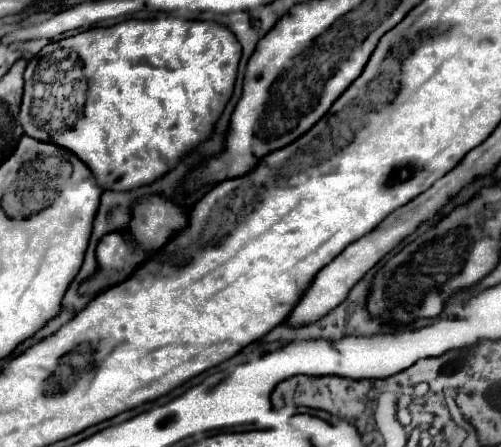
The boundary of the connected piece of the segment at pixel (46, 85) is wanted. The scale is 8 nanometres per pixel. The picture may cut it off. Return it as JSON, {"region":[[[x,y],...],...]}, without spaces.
{"region":[[[165,16],[91,28],[47,44],[29,60],[19,118],[27,136],[75,152],[103,188],[141,186],[163,176],[189,150],[211,136],[213,124],[233,94],[239,60],[241,46],[235,34],[219,22]]]}

